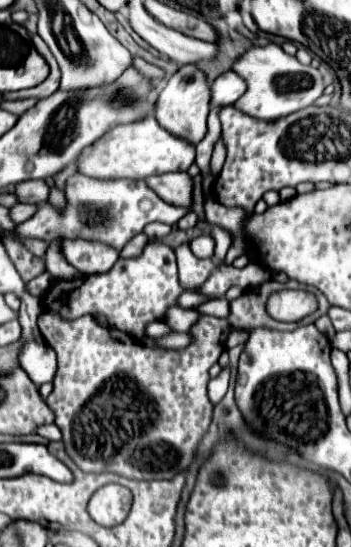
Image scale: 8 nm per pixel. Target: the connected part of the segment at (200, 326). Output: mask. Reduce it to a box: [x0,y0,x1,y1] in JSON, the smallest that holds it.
[38,279,330,481]

